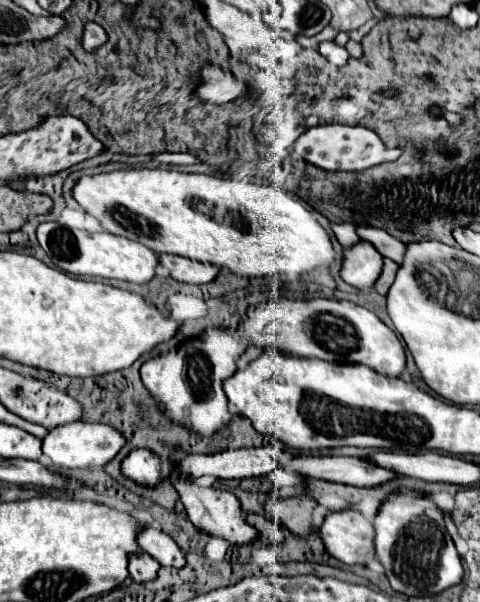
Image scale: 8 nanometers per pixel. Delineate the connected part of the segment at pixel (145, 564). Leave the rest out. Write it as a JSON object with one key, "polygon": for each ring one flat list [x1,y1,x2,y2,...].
{"polygon":[[144,551,130,553,128,571,130,571,134,581,150,581,150,579,154,579,158,569,160,569,158,561,154,561,154,557,150,557,148,553,144,553]]}

